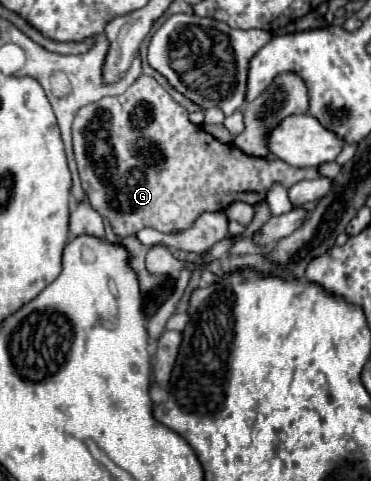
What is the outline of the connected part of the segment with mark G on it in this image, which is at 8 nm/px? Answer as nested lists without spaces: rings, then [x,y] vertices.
[[[140,75],[134,85],[118,97],[102,97],[100,101],[82,107],[72,125],[72,141],[82,189],[92,207],[112,223],[114,233],[120,237],[138,233],[144,227],[162,233],[188,229],[202,211],[226,209],[232,201],[246,201],[250,205],[260,203],[266,199],[266,191],[274,181],[288,189],[302,179],[318,177],[314,167],[290,167],[280,159],[266,161],[246,155],[230,143],[220,143],[202,127],[192,125],[188,121],[188,111],[148,75]]]

